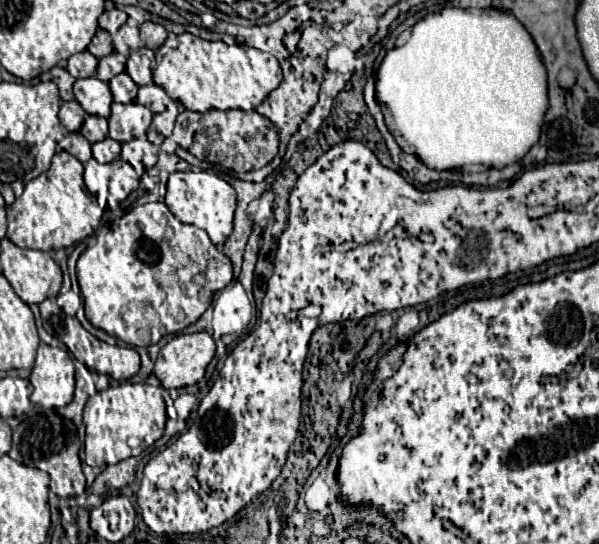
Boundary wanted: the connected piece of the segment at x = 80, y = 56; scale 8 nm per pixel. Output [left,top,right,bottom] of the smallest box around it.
[66,50,98,78]

